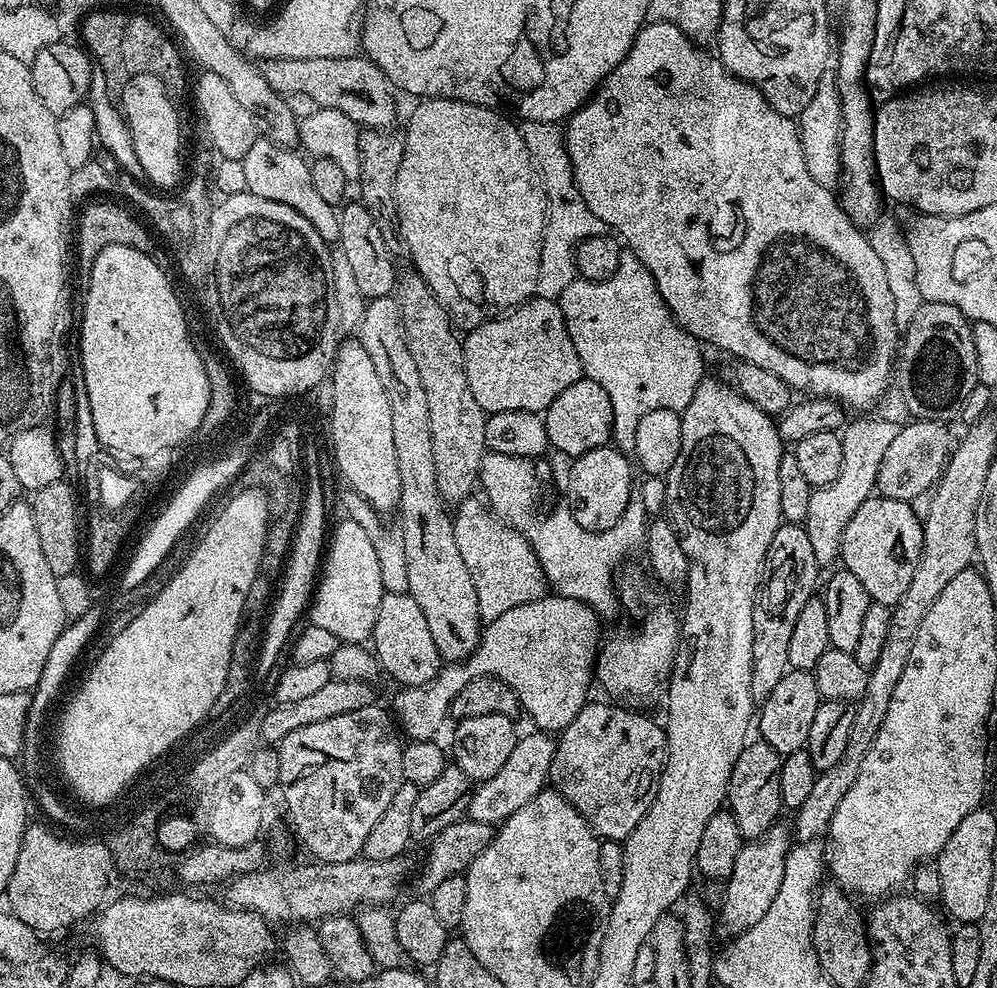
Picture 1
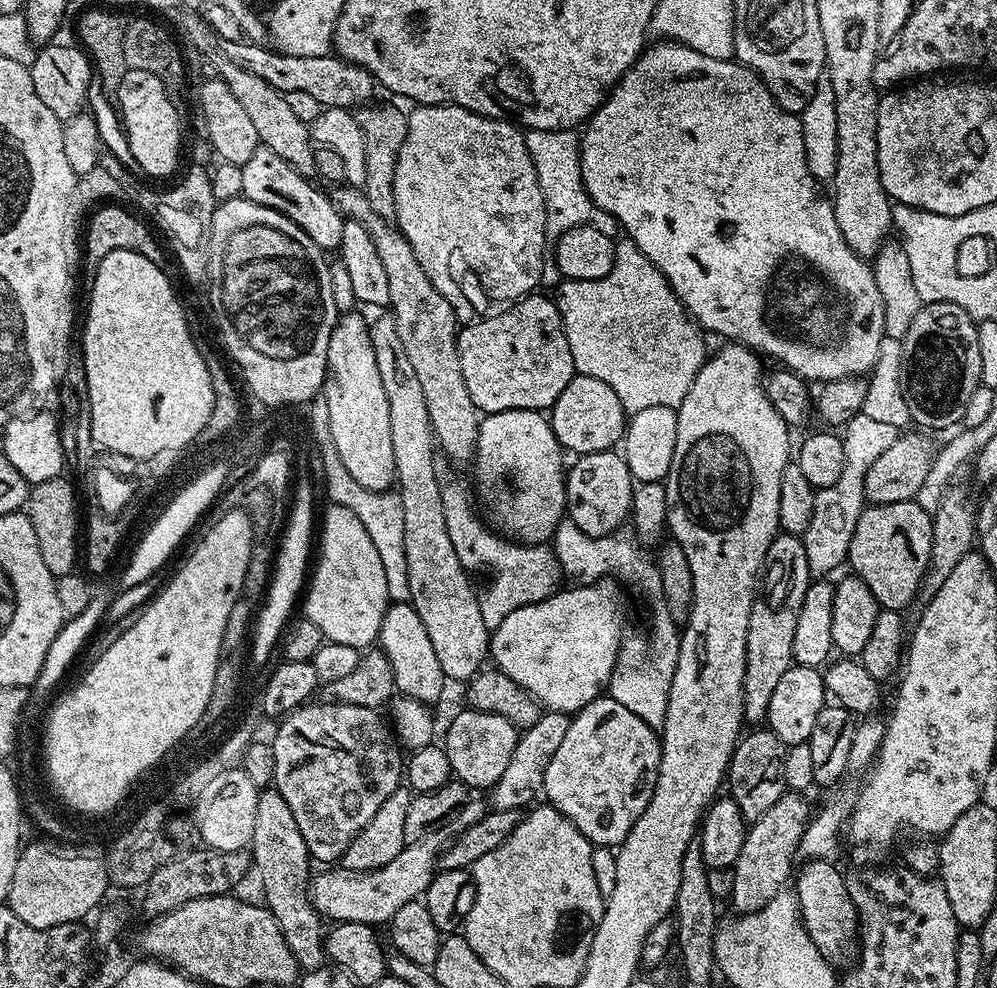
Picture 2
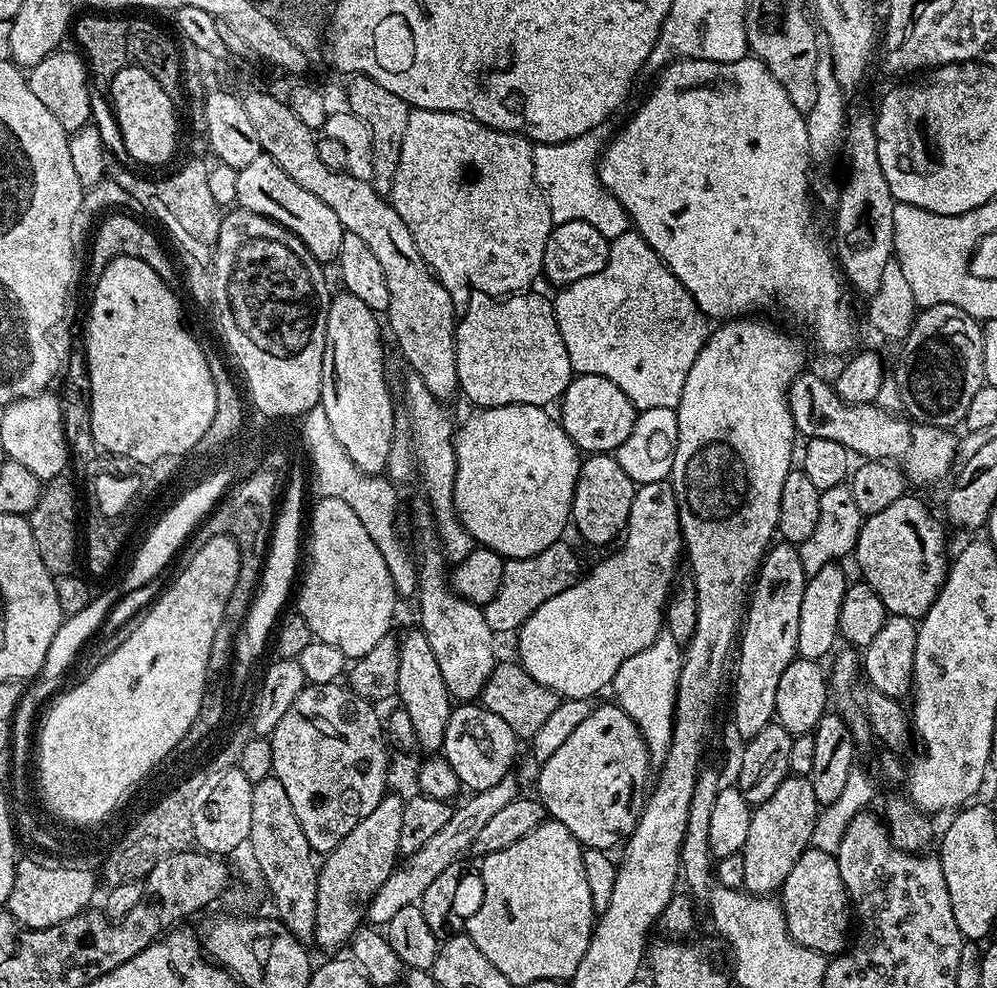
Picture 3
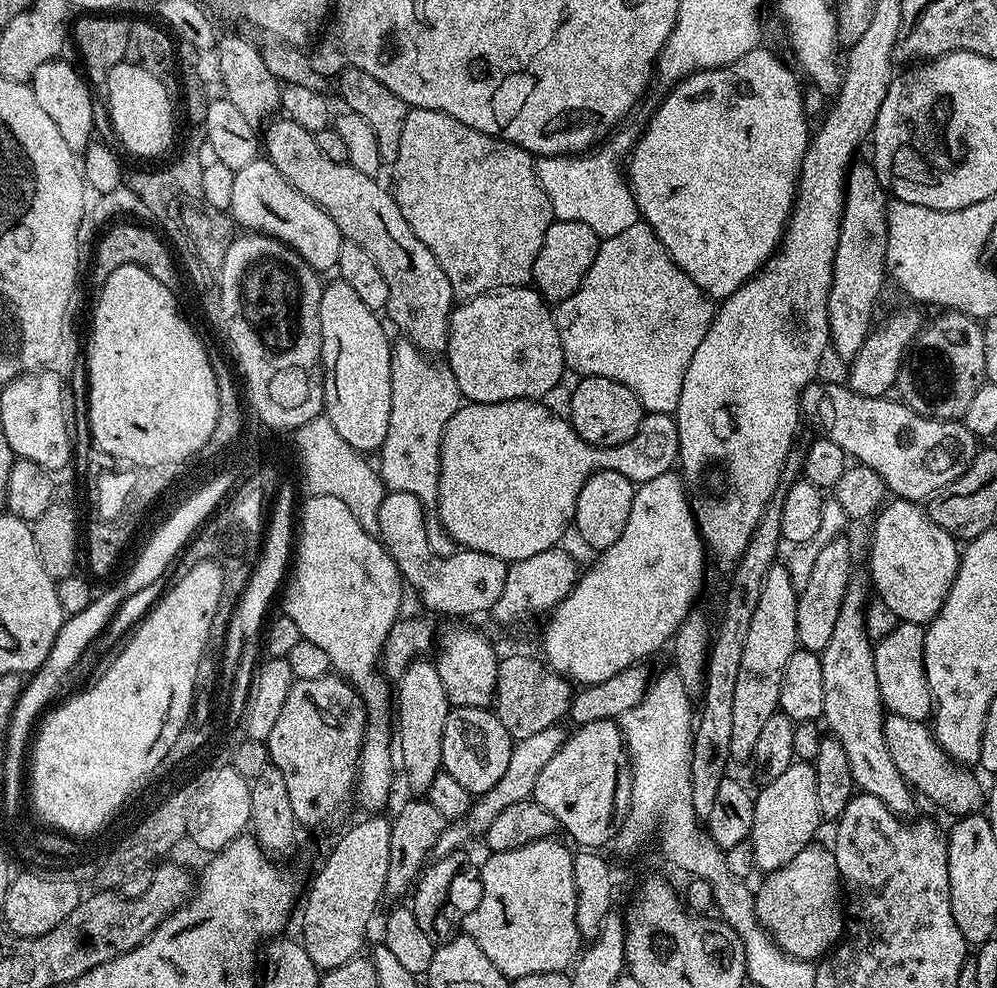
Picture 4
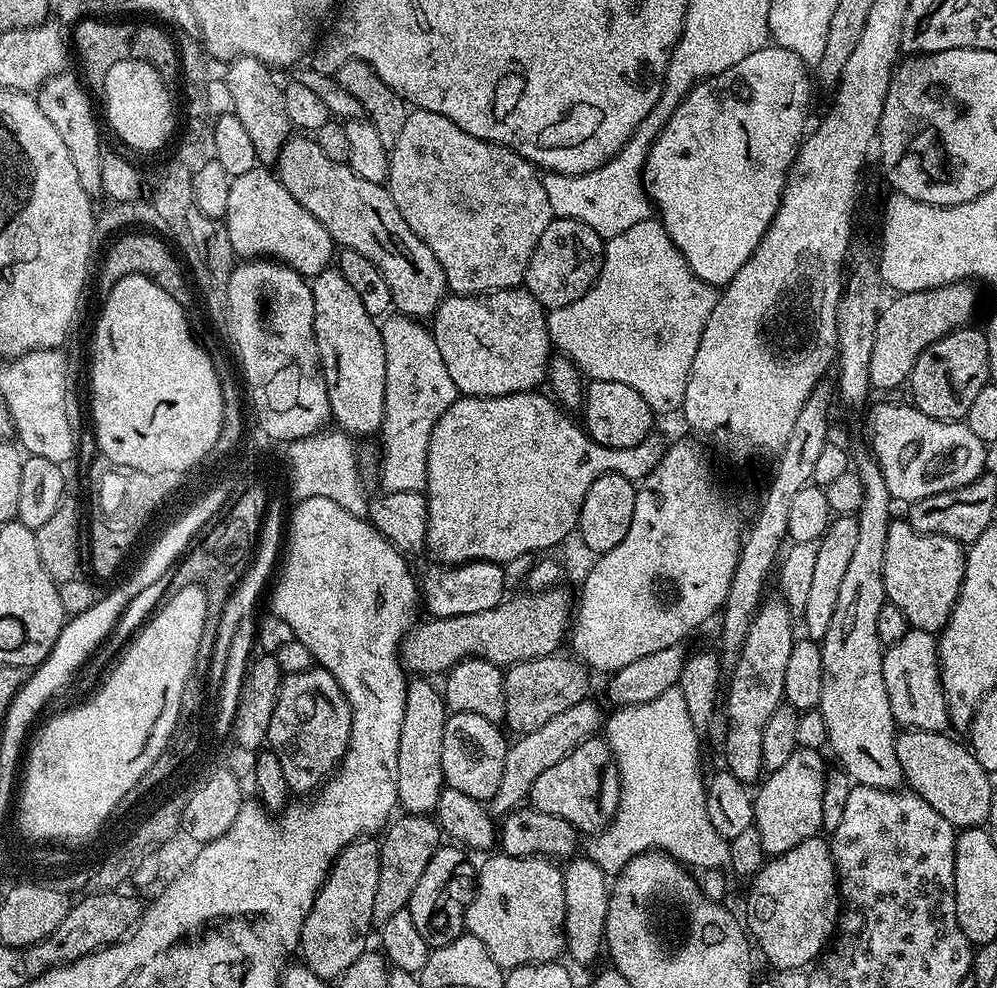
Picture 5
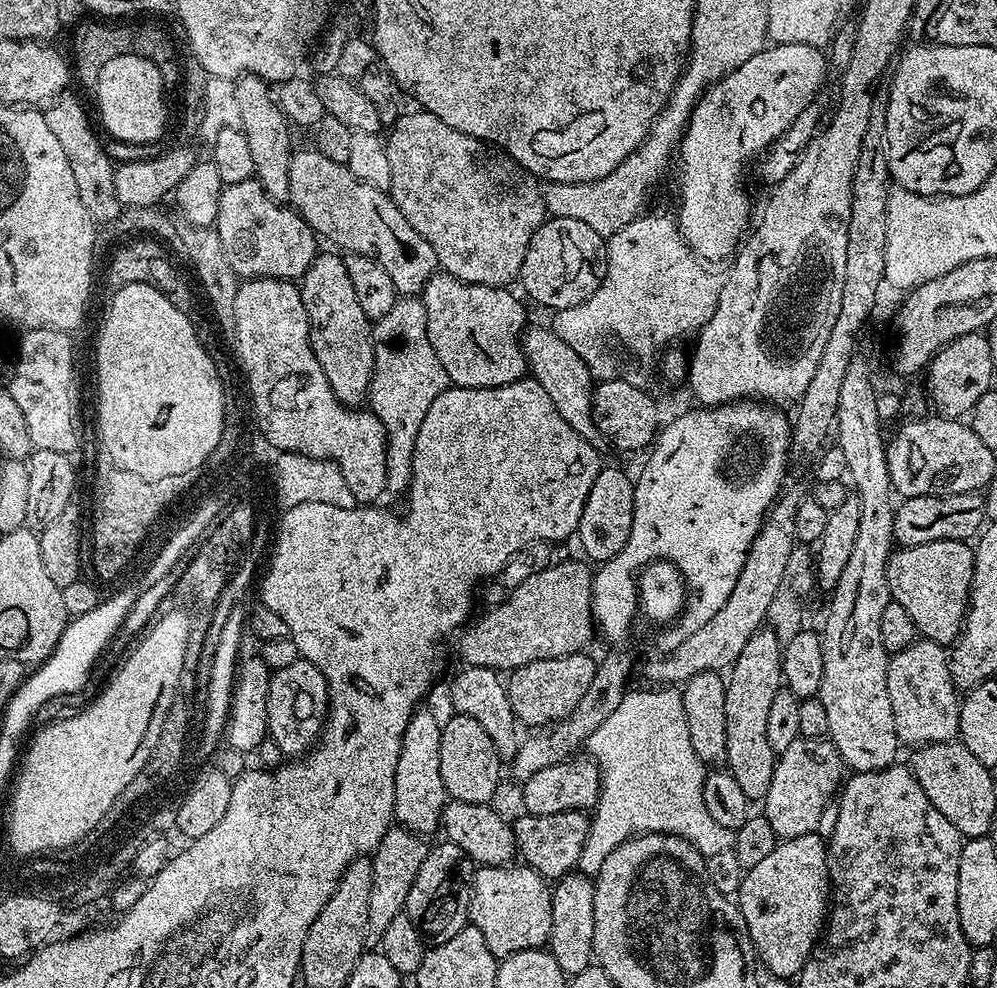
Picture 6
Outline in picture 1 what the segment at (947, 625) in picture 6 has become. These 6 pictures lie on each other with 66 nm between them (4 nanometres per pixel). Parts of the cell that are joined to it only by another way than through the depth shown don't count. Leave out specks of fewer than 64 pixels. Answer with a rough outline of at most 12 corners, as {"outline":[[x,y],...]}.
{"outline":[[873,494],[838,560],[873,602],[914,582],[924,525],[911,503]]}

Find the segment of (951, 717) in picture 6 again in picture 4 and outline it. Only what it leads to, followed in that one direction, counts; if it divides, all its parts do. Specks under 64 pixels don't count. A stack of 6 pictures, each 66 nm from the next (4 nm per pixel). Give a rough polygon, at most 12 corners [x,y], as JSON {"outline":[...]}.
{"outline":[[897,623],[875,641],[874,674],[891,714],[927,721],[924,628]]}

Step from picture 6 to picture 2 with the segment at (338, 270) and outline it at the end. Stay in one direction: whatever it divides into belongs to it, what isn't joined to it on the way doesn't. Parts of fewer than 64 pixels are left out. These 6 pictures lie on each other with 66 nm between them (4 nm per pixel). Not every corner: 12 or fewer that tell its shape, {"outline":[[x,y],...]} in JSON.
{"outline":[[337,319],[322,403],[342,465],[367,490],[397,479],[369,321]]}

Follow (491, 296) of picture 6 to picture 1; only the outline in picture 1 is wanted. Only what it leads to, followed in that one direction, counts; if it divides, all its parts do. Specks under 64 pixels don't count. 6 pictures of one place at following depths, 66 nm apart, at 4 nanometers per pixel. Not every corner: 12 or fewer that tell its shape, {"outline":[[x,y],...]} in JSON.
{"outline":[[560,305],[463,337],[485,414],[543,413],[582,379]]}

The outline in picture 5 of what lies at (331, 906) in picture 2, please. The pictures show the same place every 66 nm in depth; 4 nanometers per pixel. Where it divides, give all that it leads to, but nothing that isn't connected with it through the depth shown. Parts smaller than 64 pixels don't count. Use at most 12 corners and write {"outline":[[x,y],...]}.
{"outline":[[592,698],[508,745],[493,813],[507,814],[534,782],[606,720]]}

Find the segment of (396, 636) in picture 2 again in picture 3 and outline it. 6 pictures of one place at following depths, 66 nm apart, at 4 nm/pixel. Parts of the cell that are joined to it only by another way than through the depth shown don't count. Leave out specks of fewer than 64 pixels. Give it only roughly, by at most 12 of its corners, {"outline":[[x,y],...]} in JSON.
{"outline":[[419,630],[399,637],[399,707],[416,748],[444,747],[454,701]]}

